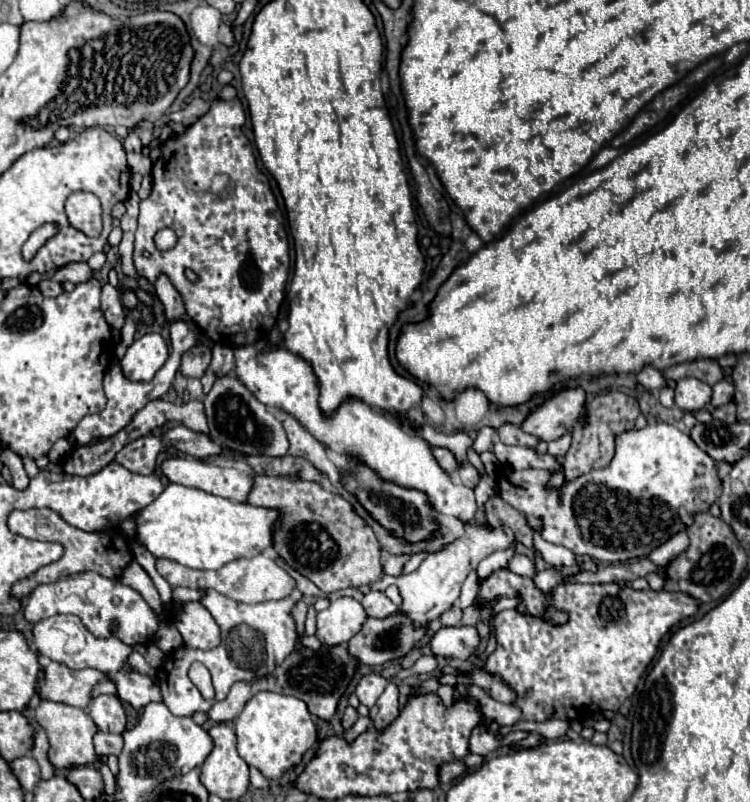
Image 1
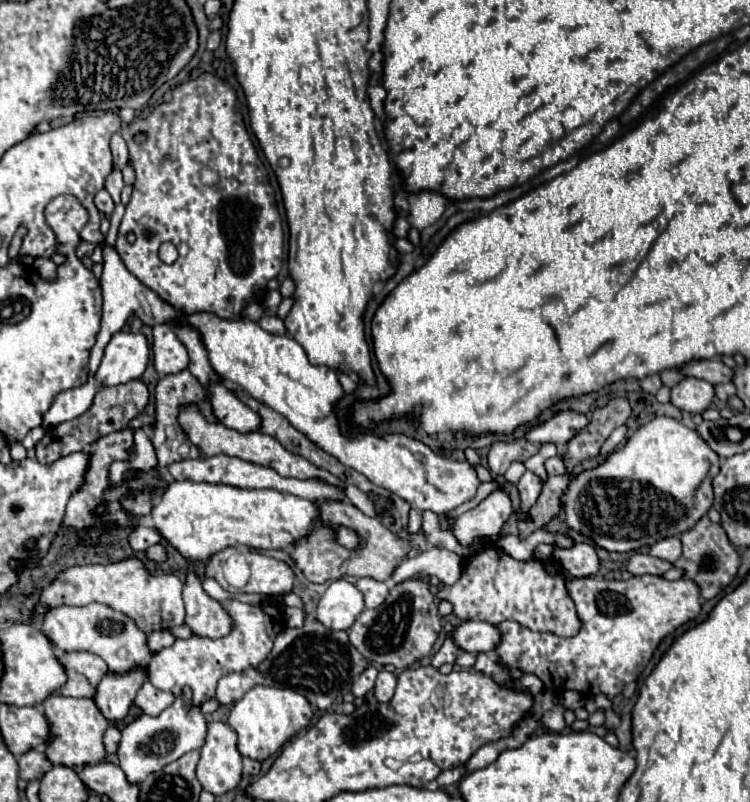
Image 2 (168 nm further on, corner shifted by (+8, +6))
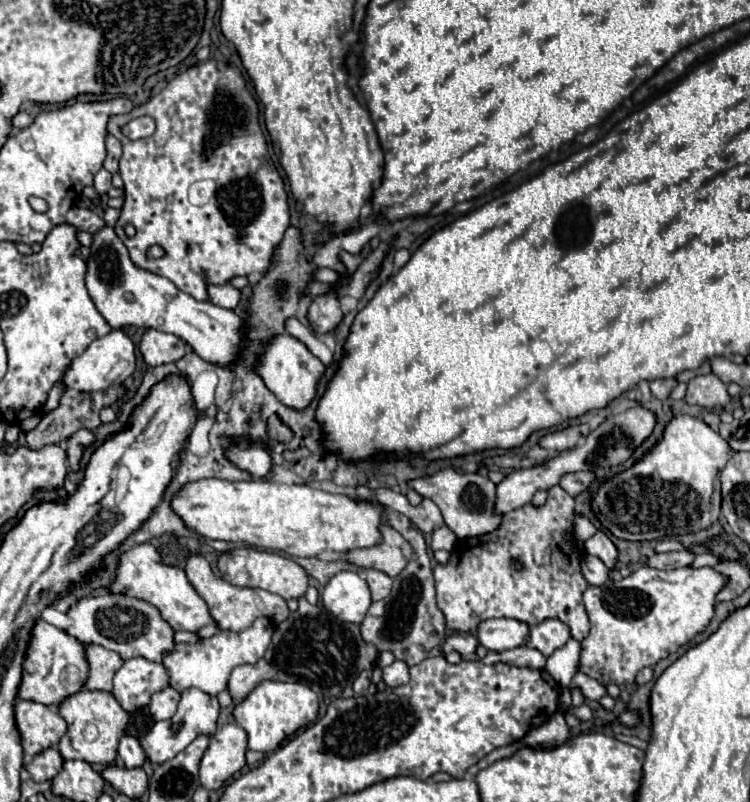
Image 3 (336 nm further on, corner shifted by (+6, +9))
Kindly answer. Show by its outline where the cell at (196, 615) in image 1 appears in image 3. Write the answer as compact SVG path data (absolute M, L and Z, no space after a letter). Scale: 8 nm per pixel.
M191 556L187 560L185 566L185 574L191 582L191 586L195 588L195 592L207 602L209 606L209 614L213 618L213 622L217 624L219 630L233 630L233 632L241 632L245 628L249 628L253 624L253 620L257 616L269 616L273 618L273 622L283 622L289 614L287 602L285 598L271 594L267 590L257 590L257 588L237 588L221 578L217 578L209 566L209 562L203 556Z

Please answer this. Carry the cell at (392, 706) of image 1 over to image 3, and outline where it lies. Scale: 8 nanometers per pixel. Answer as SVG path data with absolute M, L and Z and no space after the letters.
M395 660L391 666L383 668L383 682L389 688L397 688L401 684L409 682L409 666L401 660Z

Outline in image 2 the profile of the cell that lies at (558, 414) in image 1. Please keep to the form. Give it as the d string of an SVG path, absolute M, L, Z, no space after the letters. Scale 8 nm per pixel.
M563 411L557 413L555 417L551 417L549 421L531 427L527 431L527 439L531 439L531 443L535 445L543 445L543 443L567 443L571 441L585 425L587 425L587 417L579 415L575 411Z

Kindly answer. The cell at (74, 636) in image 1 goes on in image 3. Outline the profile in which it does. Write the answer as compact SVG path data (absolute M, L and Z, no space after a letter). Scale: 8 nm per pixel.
M101 594L91 598L81 598L69 608L69 618L73 624L67 628L67 634L77 638L83 644L99 644L107 650L117 652L123 660L129 658L147 658L151 662L161 662L163 654L173 648L173 628L161 620L161 614L151 604L131 596Z

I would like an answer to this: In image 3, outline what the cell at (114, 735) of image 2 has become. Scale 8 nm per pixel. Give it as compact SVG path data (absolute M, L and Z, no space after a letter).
M121 736L121 740L119 740L119 758L125 762L125 768L143 766L145 754L141 752L141 746L137 744L137 738Z

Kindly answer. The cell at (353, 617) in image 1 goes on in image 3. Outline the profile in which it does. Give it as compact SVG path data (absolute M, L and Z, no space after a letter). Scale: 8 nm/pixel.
M357 572L335 574L323 590L323 606L337 618L361 624L371 606L371 594L365 580Z

